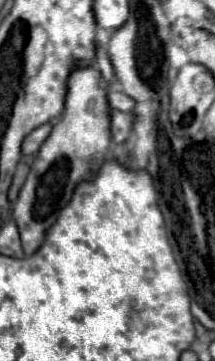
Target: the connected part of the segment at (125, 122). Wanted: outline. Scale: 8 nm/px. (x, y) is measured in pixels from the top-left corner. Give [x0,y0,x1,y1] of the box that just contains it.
[110,109,132,143]

